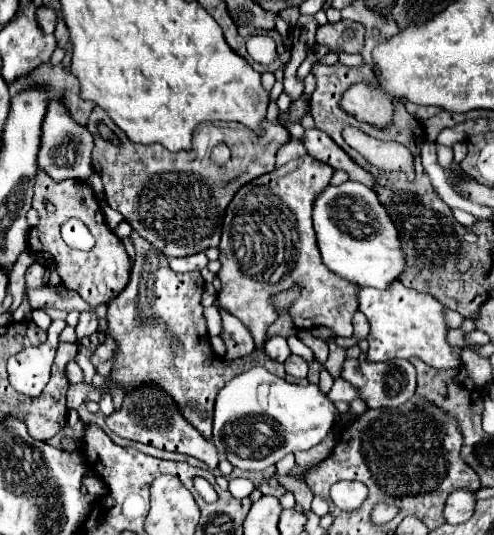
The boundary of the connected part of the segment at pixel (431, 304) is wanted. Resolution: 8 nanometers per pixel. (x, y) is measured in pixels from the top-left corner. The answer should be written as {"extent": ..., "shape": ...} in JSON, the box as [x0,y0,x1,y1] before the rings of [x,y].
{"extent":[357,281,461,369],"shape":[[[399,281],[391,283],[391,287],[379,291],[371,287],[359,287],[357,291],[359,311],[367,317],[371,331],[369,331],[369,361],[389,361],[395,357],[419,357],[427,365],[435,369],[453,369],[461,365],[461,357],[451,353],[451,347],[445,341],[447,325],[443,321],[443,305],[427,295],[419,293],[415,289],[403,287]]]}

